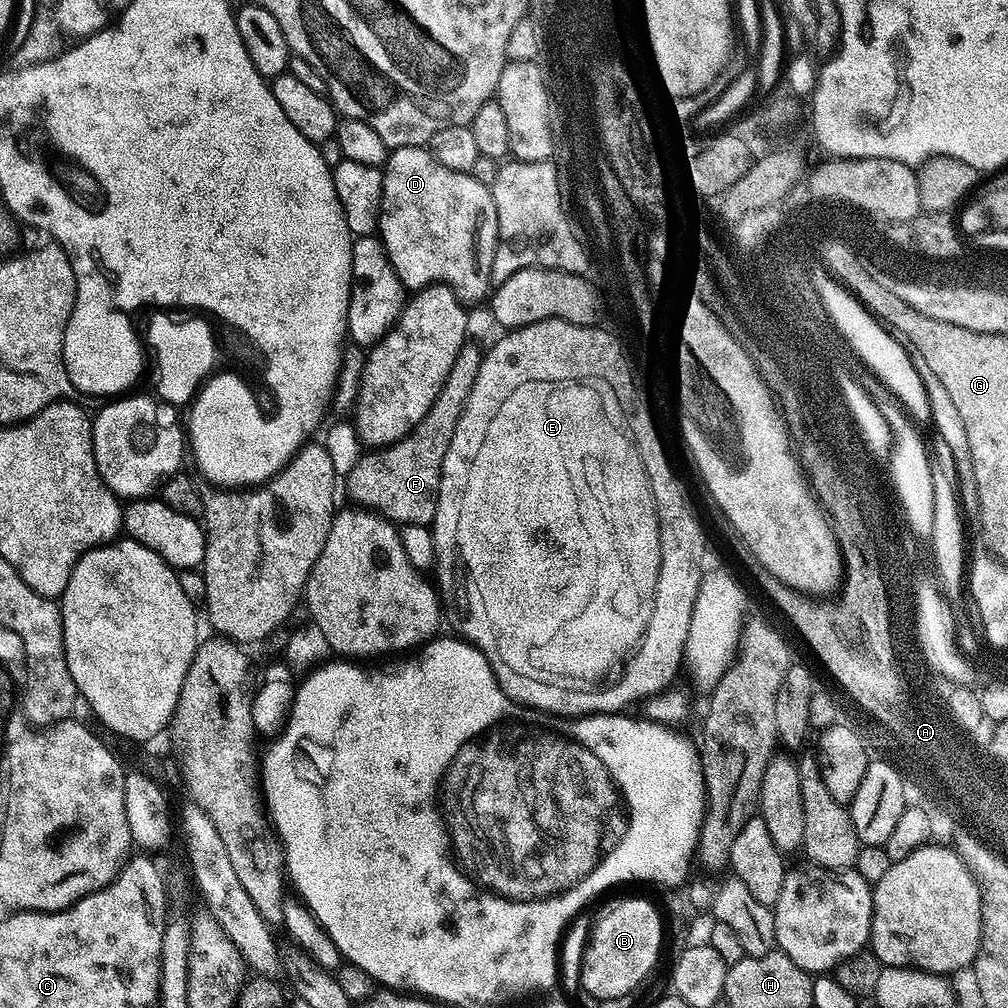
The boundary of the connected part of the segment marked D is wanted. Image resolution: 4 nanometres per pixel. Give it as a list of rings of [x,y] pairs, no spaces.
[[[424,146],[391,149],[387,160],[385,160],[382,165],[382,171],[384,173],[384,181],[382,182],[382,202],[380,203],[380,226],[378,235],[380,240],[384,243],[386,254],[390,258],[390,262],[394,266],[394,270],[398,274],[400,281],[404,284],[405,289],[419,290],[421,288],[428,288],[431,284],[444,284],[445,287],[449,288],[449,290],[455,294],[457,300],[465,306],[478,303],[484,295],[485,299],[490,292],[488,275],[490,274],[492,259],[496,253],[496,231],[498,230],[491,187],[482,182],[478,182],[469,173],[459,172],[458,170],[446,170],[446,166],[442,166],[440,162],[435,160],[431,151]]]

